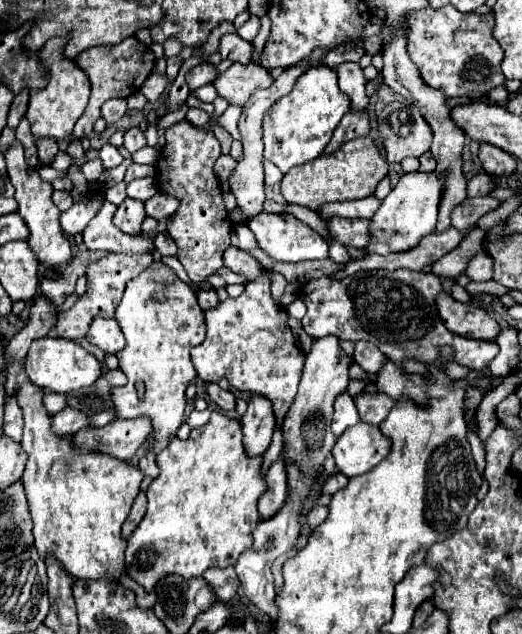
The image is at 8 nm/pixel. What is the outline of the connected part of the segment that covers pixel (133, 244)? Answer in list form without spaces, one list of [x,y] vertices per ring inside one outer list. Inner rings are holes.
[[[103,198],[103,204],[101,204],[99,212],[91,218],[91,222],[87,224],[87,228],[83,230],[83,240],[85,240],[87,248],[91,248],[91,250],[107,250],[107,252],[123,252],[123,254],[139,254],[139,252],[143,252],[143,250],[153,250],[153,242],[149,242],[147,238],[123,234],[123,232],[113,224],[112,217],[116,210],[117,206],[115,204],[111,204],[109,200]]]

